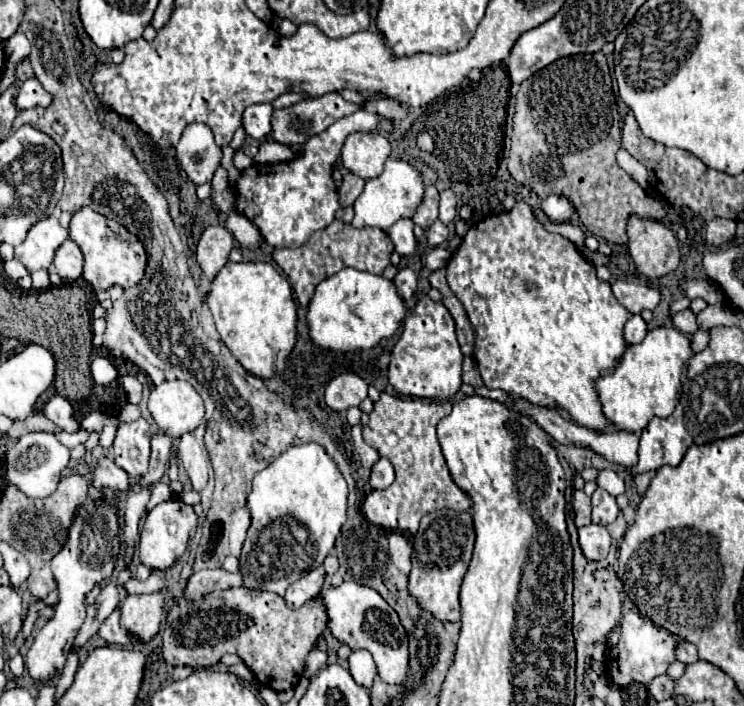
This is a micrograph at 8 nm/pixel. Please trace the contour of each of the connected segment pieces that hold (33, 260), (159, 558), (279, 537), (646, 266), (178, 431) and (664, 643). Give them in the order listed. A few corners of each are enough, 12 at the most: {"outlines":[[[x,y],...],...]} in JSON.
{"outlines":[[[54,216],[28,230],[14,256],[28,272],[48,270],[68,230]],[[158,504],[140,528],[140,562],[168,570],[186,552],[194,510]],[[316,442],[256,474],[244,586],[322,566],[348,486]],[[653,219],[628,220],[636,270],[664,278],[680,266],[674,232]],[[166,380],[148,398],[158,428],[172,438],[204,420],[202,396]],[[630,610],[608,650],[612,682],[650,684],[676,660],[676,638]]]}

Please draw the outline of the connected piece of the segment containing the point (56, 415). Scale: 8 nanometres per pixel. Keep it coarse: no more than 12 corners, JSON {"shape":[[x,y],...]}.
{"shape":[[52,396],[44,416],[66,432],[76,432],[74,406],[62,396]]}

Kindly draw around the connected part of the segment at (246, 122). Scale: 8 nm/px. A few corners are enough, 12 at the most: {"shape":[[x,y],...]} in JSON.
{"shape":[[252,104],[244,110],[242,126],[254,140],[270,134],[274,106]]}

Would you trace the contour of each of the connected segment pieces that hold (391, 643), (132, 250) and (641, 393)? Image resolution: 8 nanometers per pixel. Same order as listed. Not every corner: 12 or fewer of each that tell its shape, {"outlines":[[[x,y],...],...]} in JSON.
{"outlines":[[[358,582],[320,592],[328,630],[404,684],[408,638],[384,598]],[[78,210],[70,238],[96,290],[138,286],[148,252],[136,234]],[[654,328],[596,380],[604,414],[640,434],[668,418],[694,356],[678,328]]]}

